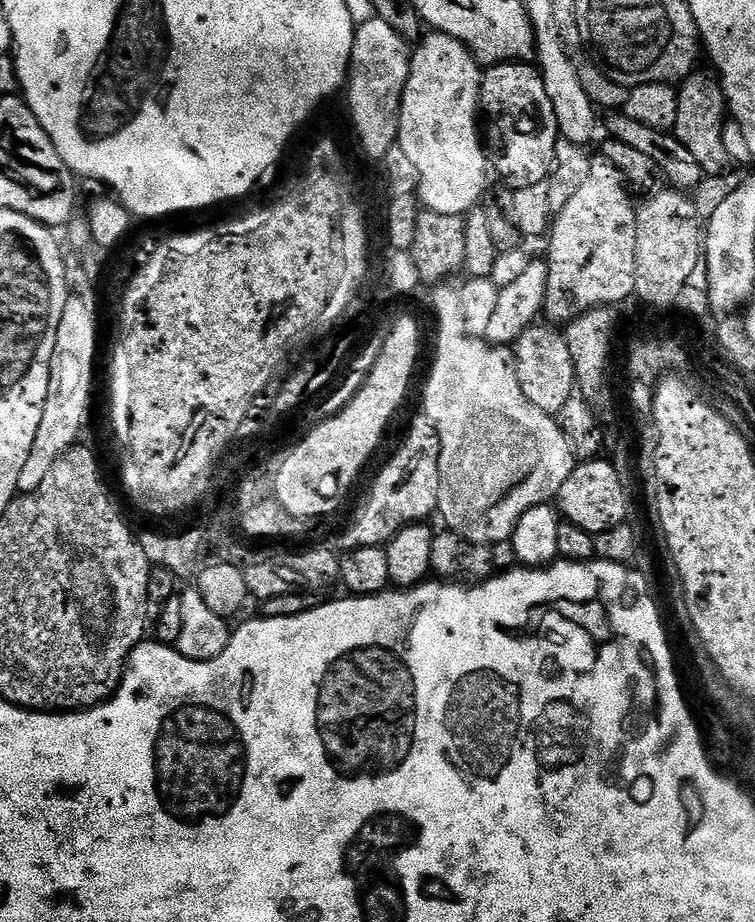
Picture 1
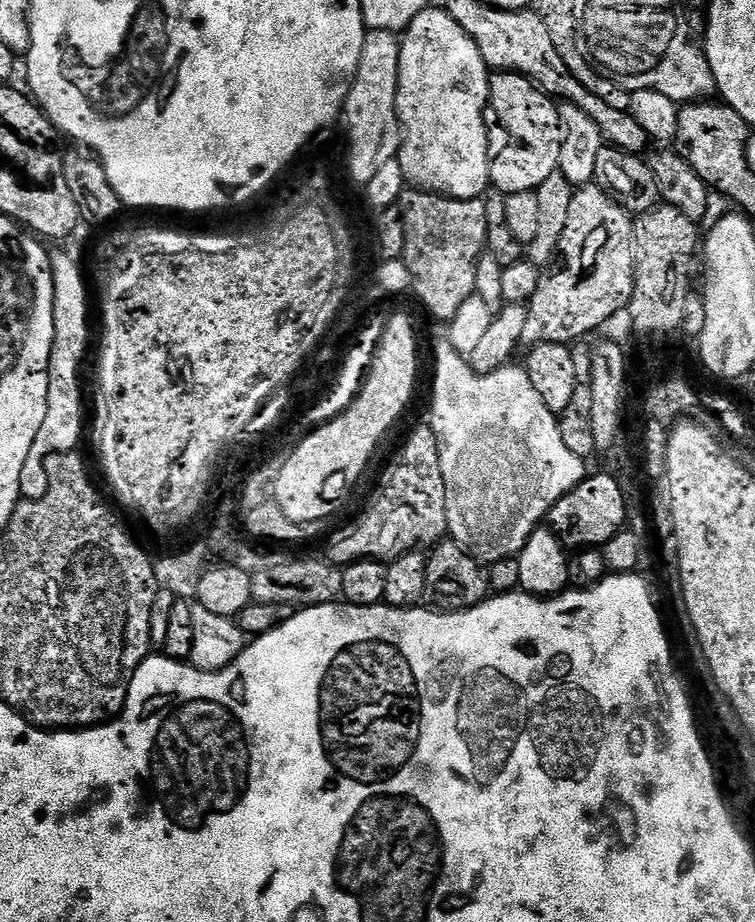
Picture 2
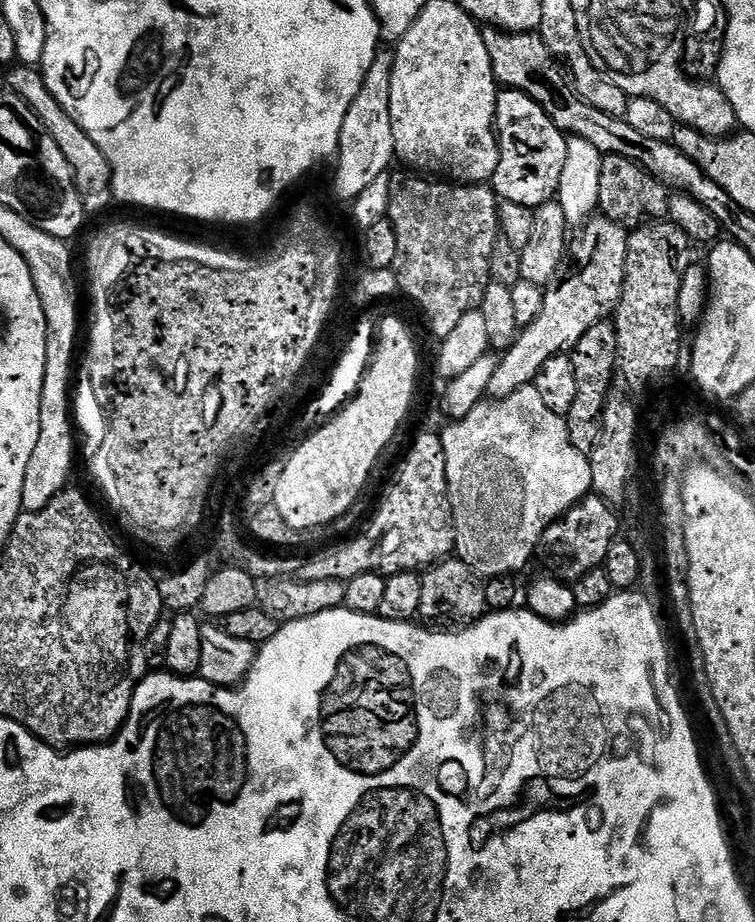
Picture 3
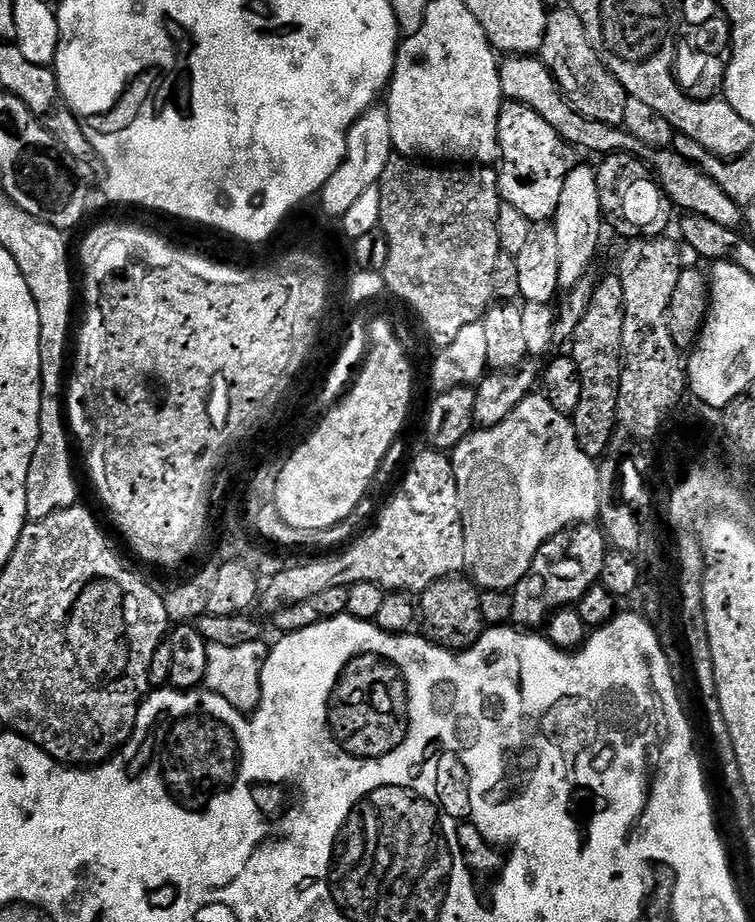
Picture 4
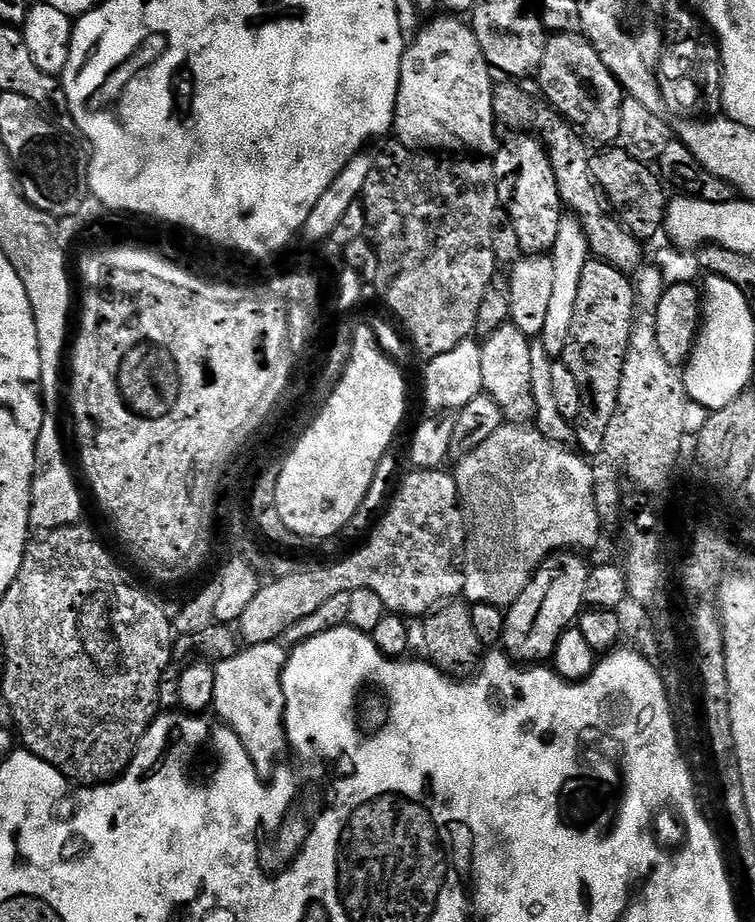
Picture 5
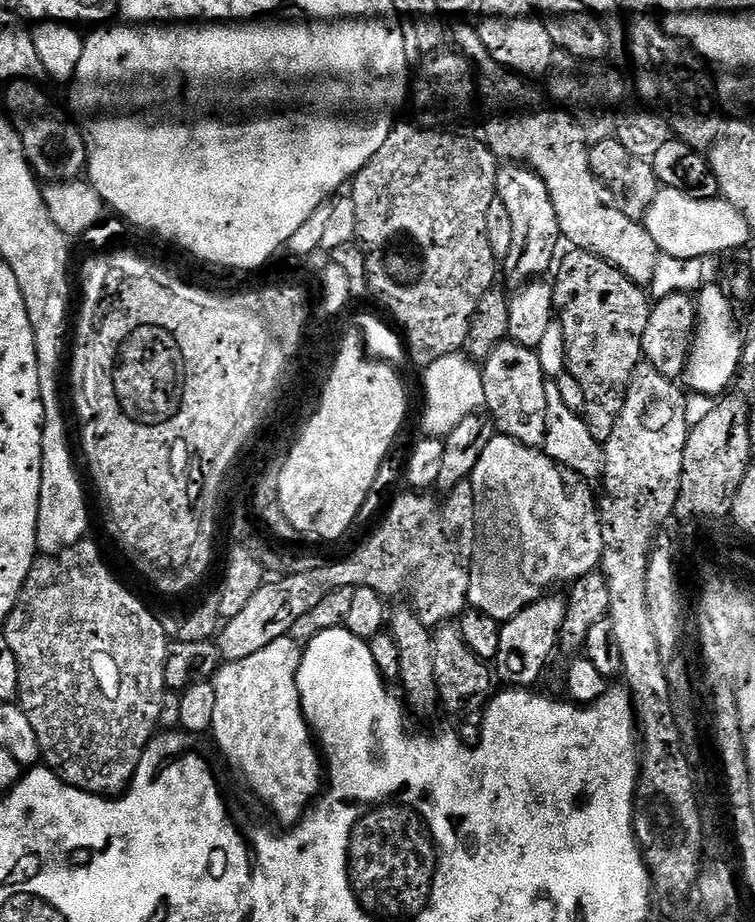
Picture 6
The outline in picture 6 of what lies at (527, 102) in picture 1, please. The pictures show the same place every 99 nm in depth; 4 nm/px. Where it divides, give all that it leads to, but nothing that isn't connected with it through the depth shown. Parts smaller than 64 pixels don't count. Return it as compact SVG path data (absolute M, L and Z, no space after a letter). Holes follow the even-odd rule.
M508 162L497 171L496 194L506 206L506 211L510 213L510 222L514 225L510 254L502 262L503 279L505 276L515 286L530 284L543 277L543 272L548 267L553 267L558 256L556 247L562 244L558 214L554 214L554 202L550 202L550 190L546 190L546 182L537 172L533 172L523 163Z

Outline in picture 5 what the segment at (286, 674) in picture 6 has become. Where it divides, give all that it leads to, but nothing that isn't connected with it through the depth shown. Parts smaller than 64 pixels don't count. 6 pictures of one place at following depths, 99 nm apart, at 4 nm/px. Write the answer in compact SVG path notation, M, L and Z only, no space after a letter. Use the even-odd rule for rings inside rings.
M273 642L245 647L237 651L234 658L226 658L215 665L212 708L220 723L238 734L242 746L246 746L254 762L256 771L261 774L271 773L274 768L272 760L279 761L284 748L286 752L289 747L288 736L284 733L282 690L282 674L287 661L285 645Z

